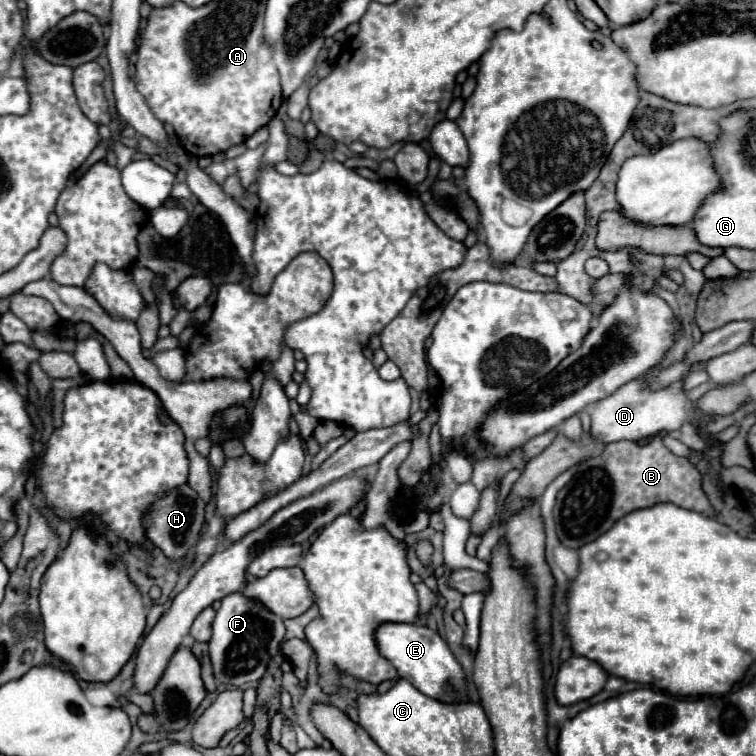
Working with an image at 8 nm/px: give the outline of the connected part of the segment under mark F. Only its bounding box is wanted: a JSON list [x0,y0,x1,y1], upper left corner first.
[209,593,285,687]

